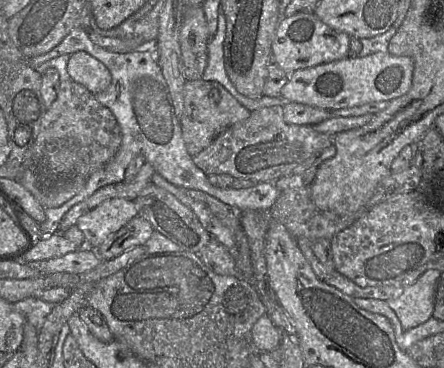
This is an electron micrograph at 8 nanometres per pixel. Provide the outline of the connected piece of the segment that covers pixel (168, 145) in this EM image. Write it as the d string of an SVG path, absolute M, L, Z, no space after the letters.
M75 27L60 44L49 52L33 58L24 57L27 59L27 64L36 65L44 61L35 70L42 75L47 69L54 68L59 73L60 82L63 82L71 80L67 72L67 62L70 55L78 51L87 52L103 63L111 73L112 81L109 87L95 94L94 97L110 109L115 116L121 129L122 142L115 156L86 178L83 189L77 195L60 207L44 209L46 218L40 224L43 236L57 233L61 219L74 205L84 201L106 185L122 182L128 164L138 155L143 155L146 162L153 166L155 172L175 186L205 192L237 211L268 212L270 210L281 193L276 188L275 182L257 183L246 189L219 188L213 186L208 181L207 175L195 165L182 138L180 121L176 116L167 82L152 49L136 49L129 53L109 52L93 43L84 28Z

